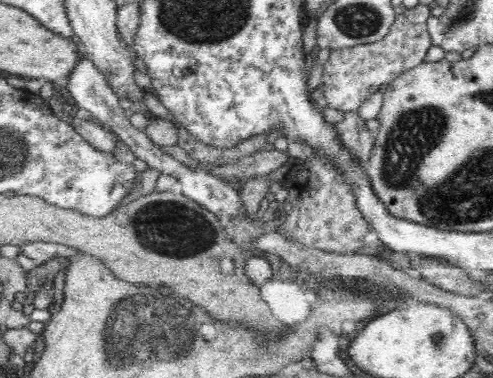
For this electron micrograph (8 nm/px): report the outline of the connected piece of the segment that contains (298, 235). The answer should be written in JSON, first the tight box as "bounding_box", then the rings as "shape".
{"bounding_box":[275,150,368,254],"shape":[[[320,150],[314,153],[314,157],[307,160],[296,159],[295,170],[286,177],[284,186],[289,195],[278,205],[275,217],[284,223],[276,228],[276,233],[327,252],[354,254],[363,247],[368,233],[358,196],[348,182],[348,174],[342,172],[328,154]]]}

